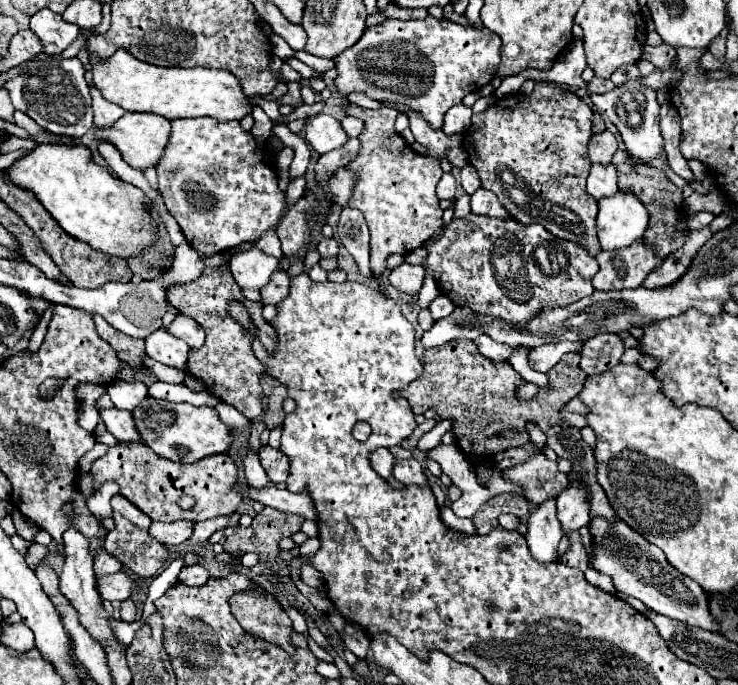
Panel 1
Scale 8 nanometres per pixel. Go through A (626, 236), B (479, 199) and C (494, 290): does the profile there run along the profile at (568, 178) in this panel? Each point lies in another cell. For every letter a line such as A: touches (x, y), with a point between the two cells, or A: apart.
A: touches (595, 227)
B: touches (497, 198)
C: touches (553, 234)

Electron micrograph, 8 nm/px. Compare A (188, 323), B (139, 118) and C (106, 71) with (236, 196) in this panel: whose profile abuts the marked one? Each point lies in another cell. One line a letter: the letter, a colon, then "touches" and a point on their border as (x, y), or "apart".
A: apart
B: touches (166, 143)
C: touches (204, 116)

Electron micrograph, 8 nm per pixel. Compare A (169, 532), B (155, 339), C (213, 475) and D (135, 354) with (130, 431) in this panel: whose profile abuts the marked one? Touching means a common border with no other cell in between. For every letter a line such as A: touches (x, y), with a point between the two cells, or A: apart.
A: apart
B: apart
C: touches (128, 441)
D: apart

